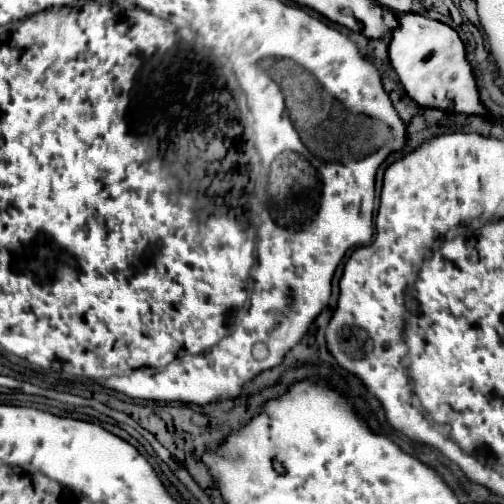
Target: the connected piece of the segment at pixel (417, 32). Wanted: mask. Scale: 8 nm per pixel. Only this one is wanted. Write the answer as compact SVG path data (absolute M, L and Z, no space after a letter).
M398 14L398 18L400 26L392 34L388 52L392 66L402 86L406 88L406 94L424 108L488 118L488 110L480 102L476 78L466 60L464 44L456 30L418 14Z

